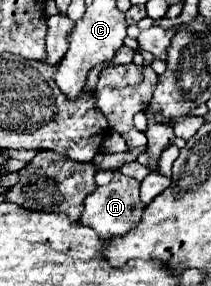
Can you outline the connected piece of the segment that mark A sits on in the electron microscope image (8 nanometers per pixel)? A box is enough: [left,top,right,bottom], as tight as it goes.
[79,172,143,240]

